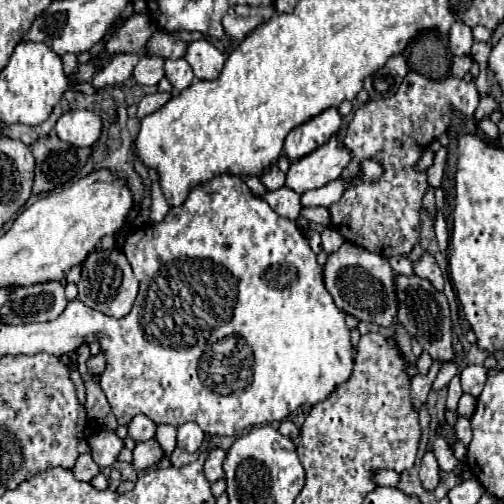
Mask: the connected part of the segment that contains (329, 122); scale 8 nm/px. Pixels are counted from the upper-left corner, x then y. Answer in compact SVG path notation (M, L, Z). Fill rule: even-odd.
M328 107L316 117L308 119L306 123L294 127L284 143L284 153L290 161L296 161L300 157L306 157L320 145L324 145L334 133L338 133L342 123L340 113L336 107Z

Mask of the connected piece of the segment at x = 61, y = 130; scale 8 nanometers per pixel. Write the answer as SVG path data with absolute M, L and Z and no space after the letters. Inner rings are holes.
M66 111L56 121L54 131L62 141L68 141L76 147L92 147L102 133L102 121L92 111Z

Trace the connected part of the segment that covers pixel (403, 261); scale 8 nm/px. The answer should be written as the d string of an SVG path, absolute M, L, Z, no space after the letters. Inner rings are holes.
M402 255L388 257L388 263L390 263L390 267L392 267L396 273L404 273L404 275L412 273L412 263L410 263L406 257L402 257Z

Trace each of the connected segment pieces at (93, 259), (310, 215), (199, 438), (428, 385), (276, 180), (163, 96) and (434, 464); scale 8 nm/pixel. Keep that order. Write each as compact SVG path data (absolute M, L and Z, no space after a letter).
M94 249L92 253L88 253L88 257L82 263L82 277L76 285L78 285L78 301L110 317L128 315L138 293L138 281L132 273L132 267L126 255L118 249Z
M326 207L302 209L302 213L300 213L300 215L302 215L302 217L306 217L308 221L312 221L312 223L318 223L318 225L324 225L324 227L332 225L332 221L330 221L330 213L328 213L328 209L326 209Z
M184 423L178 427L178 447L184 447L188 453L200 451L204 441L204 431L196 423Z
M434 361L428 375L424 375L424 377L422 375L416 375L412 379L412 391L410 391L410 395L412 395L412 405L414 405L416 411L420 411L420 407L426 403L428 393L432 389L432 381L436 379L436 373L438 371L440 371L440 365L438 365L438 361Z
M272 165L272 169L270 169L270 171L266 171L260 179L262 179L262 183L264 183L270 191L276 191L276 189L280 189L280 187L284 185L286 175L278 169L278 165Z
M154 93L154 95L148 95L146 99L142 99L140 105L138 105L138 119L142 119L148 113L154 113L156 109L160 109L170 97L172 97L170 93Z
M428 451L422 459L422 465L420 465L420 479L424 483L424 489L428 491L434 491L438 481L440 481L440 467L438 467L438 461L434 457L432 451Z

